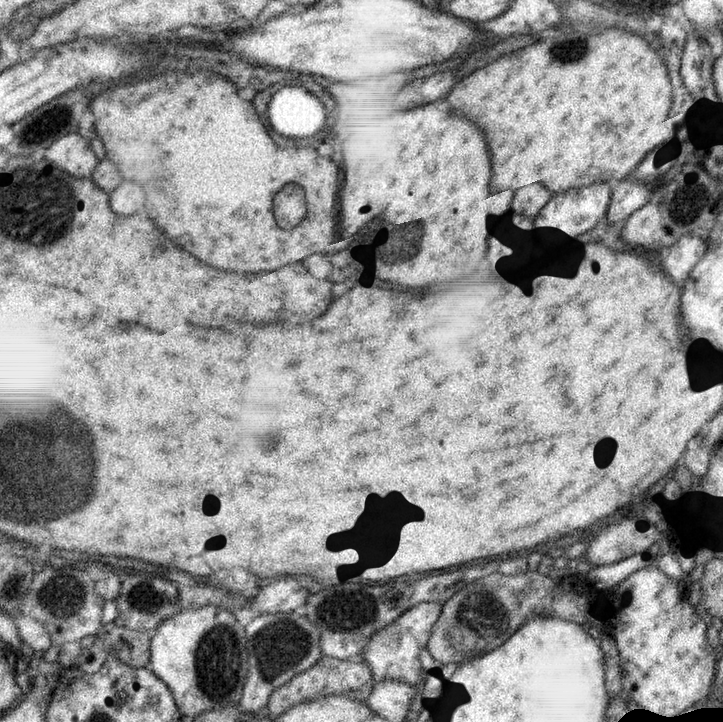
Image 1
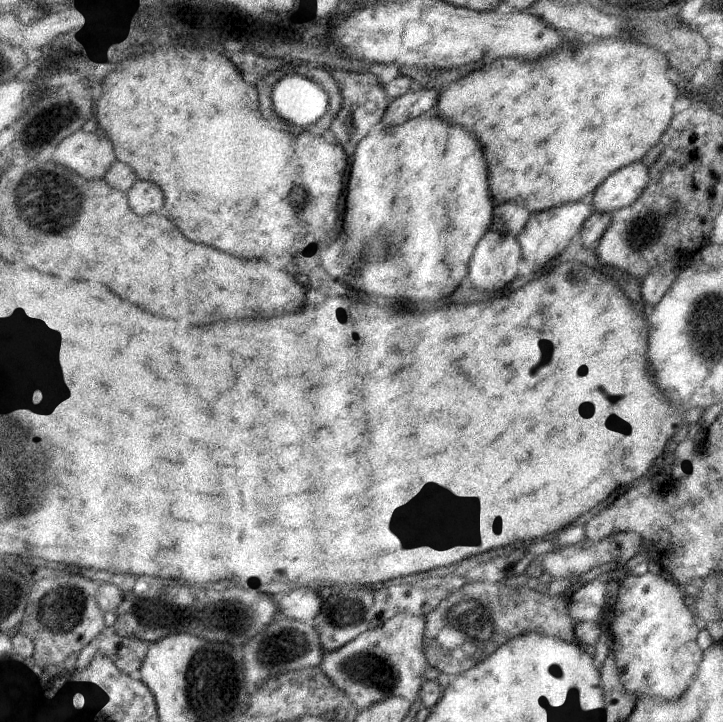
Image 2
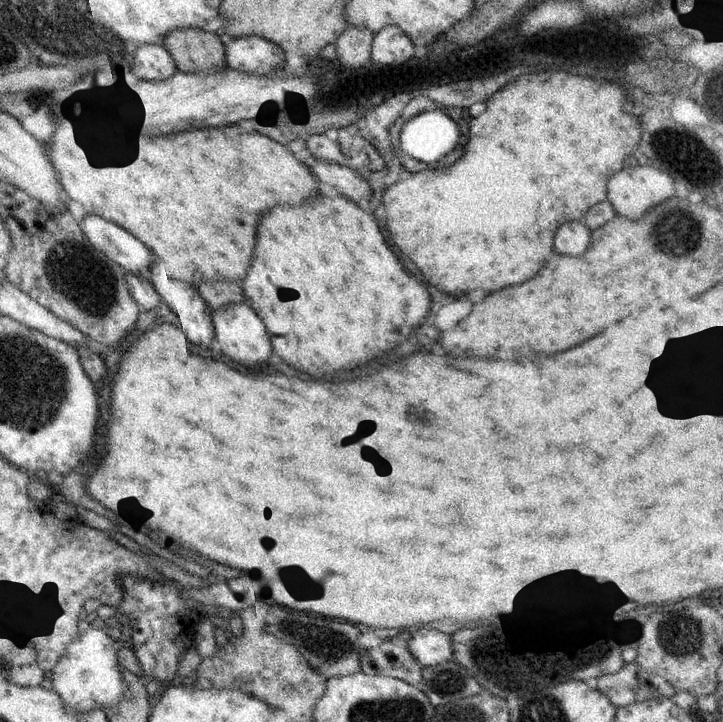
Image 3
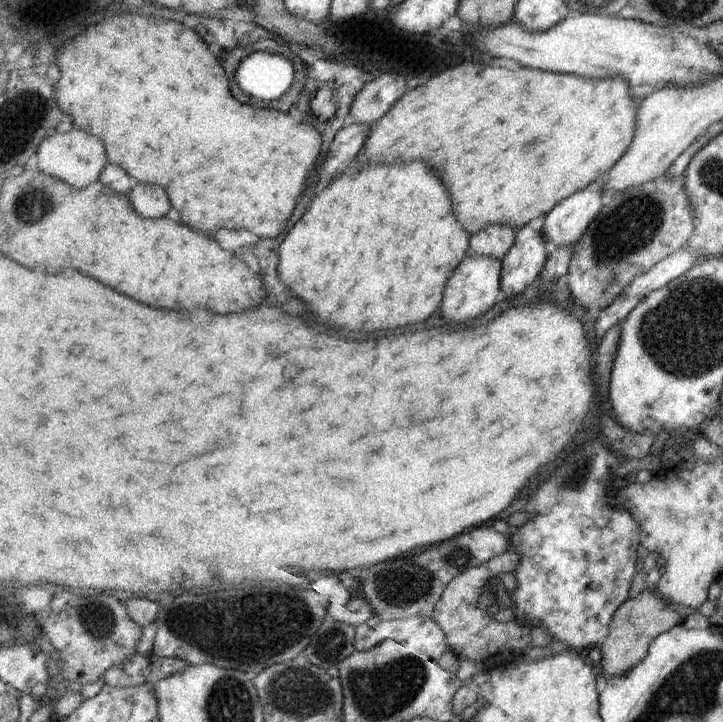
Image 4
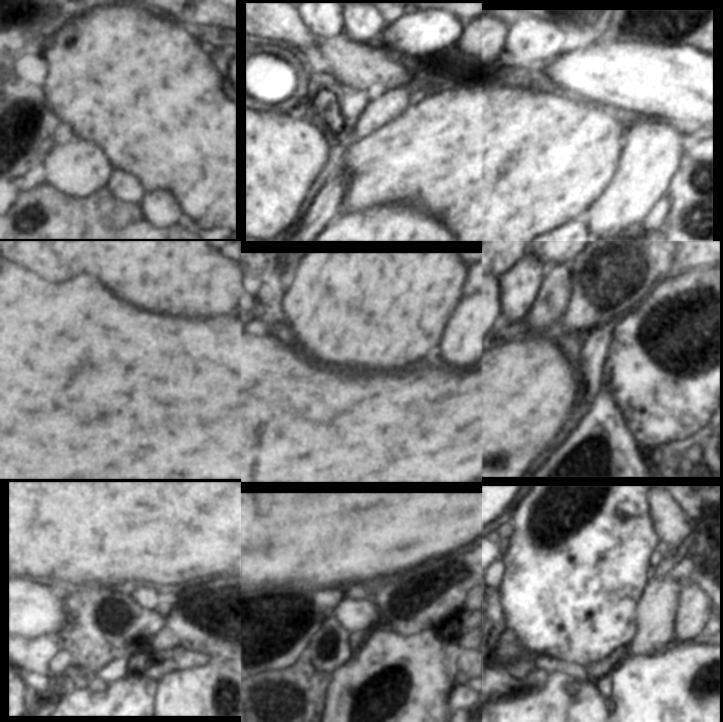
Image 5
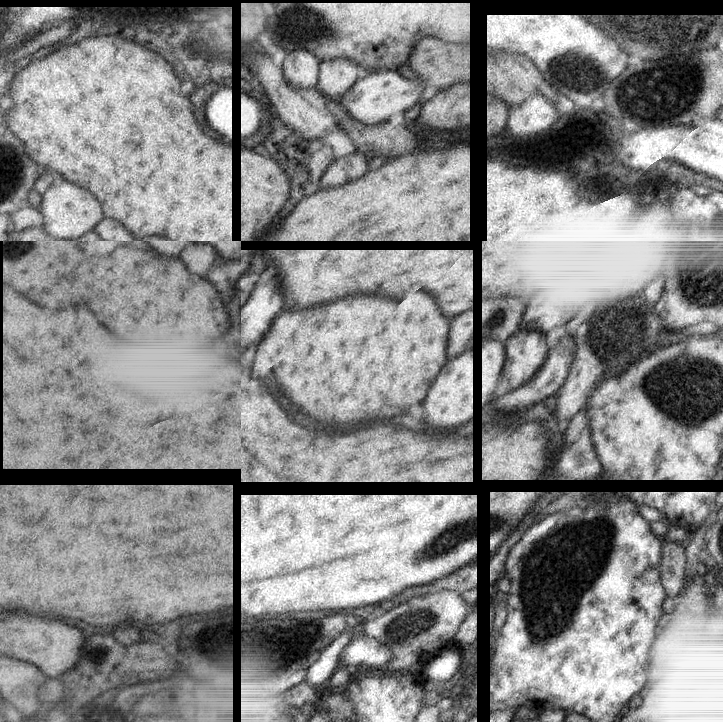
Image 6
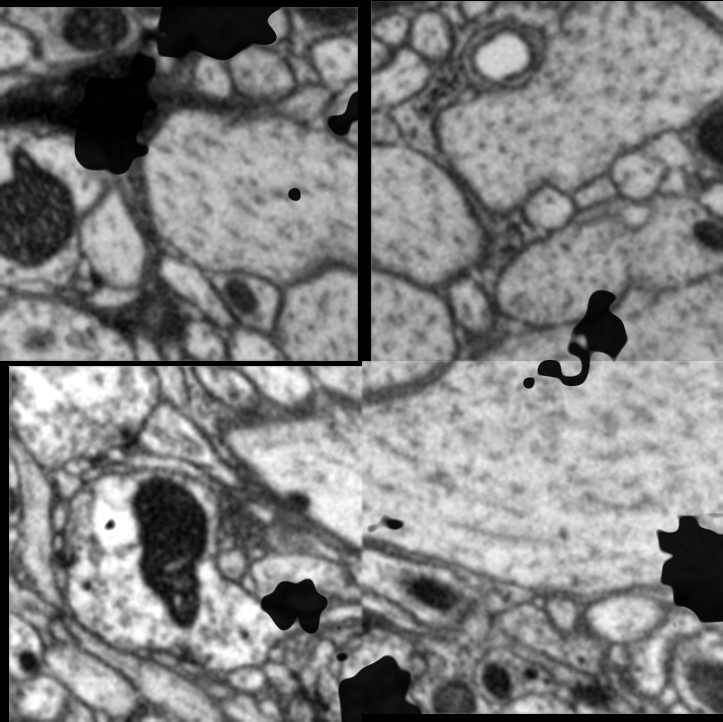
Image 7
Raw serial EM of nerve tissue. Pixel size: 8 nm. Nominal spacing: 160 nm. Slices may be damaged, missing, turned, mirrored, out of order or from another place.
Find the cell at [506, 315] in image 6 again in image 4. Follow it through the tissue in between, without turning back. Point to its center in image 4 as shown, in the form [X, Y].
[496, 242]

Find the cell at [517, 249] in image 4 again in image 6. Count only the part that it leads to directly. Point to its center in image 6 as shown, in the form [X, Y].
[527, 352]

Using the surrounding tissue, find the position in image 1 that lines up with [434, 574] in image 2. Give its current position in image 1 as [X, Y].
[447, 568]

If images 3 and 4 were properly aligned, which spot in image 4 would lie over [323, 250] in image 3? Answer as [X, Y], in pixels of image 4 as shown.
[391, 192]

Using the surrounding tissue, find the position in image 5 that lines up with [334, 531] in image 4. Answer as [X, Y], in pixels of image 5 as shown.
[345, 549]

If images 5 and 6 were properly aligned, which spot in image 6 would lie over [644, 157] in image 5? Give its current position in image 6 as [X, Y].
[672, 215]

